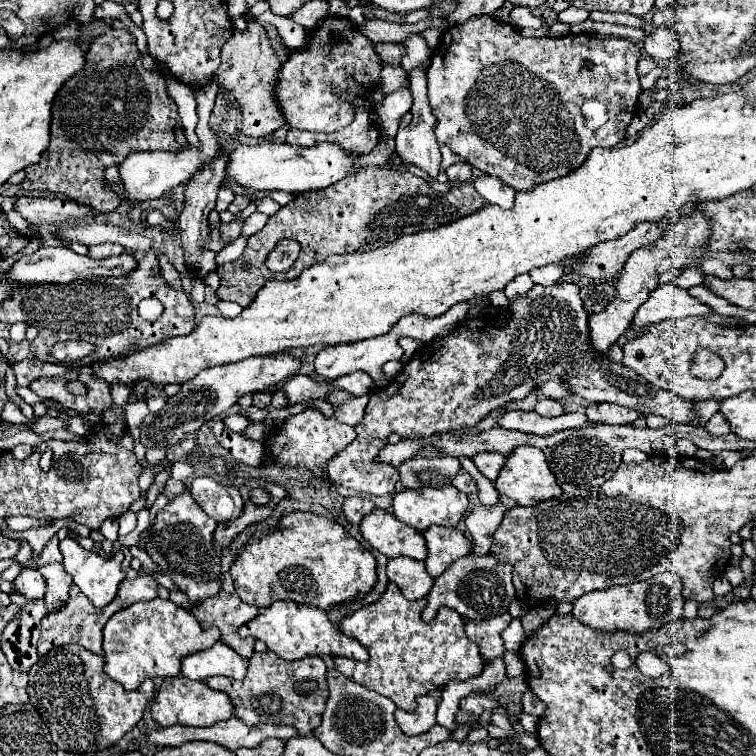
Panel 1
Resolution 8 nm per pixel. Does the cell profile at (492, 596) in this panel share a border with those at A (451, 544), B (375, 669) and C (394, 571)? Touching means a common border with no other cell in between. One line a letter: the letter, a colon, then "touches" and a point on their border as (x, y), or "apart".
A: touches (451, 563)
B: touches (437, 611)
C: touches (429, 589)

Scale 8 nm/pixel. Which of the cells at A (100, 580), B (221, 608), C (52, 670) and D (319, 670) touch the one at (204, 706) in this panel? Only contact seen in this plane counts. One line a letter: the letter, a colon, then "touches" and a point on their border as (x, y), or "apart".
A: apart
B: apart
C: touches (152, 698)
D: touches (223, 692)

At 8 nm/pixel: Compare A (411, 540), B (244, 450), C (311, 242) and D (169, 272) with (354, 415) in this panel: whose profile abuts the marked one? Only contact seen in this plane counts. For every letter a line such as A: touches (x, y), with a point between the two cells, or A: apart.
A: apart
B: apart
C: apart
D: apart

